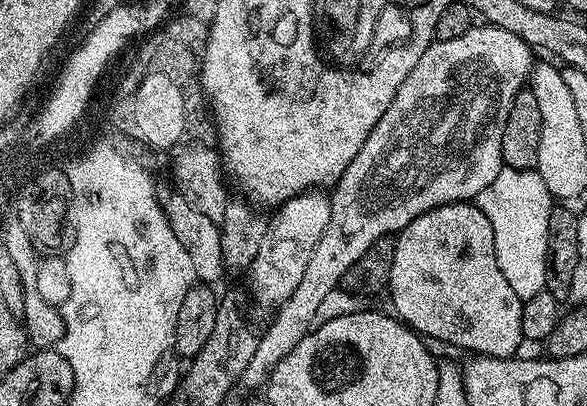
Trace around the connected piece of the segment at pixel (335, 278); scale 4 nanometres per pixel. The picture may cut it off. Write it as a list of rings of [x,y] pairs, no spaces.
[[[486,23],[476,24],[469,31],[465,31],[465,35],[457,35],[453,39],[434,40],[431,46],[421,55],[421,59],[417,59],[413,69],[405,75],[405,79],[401,83],[401,87],[397,87],[397,93],[393,95],[393,103],[389,103],[385,114],[381,115],[381,119],[377,119],[374,124],[373,131],[369,131],[369,139],[362,144],[361,150],[350,161],[349,167],[345,169],[344,175],[336,182],[332,193],[330,194],[330,219],[329,225],[322,233],[321,239],[318,240],[314,247],[313,253],[309,257],[309,264],[305,267],[305,274],[302,276],[301,283],[289,300],[278,306],[274,312],[274,319],[271,325],[260,334],[257,350],[253,353],[253,358],[243,372],[241,383],[243,387],[259,390],[266,386],[268,378],[271,376],[273,367],[281,361],[311,331],[311,322],[325,296],[338,288],[342,284],[342,279],[351,265],[355,263],[375,243],[383,237],[398,235],[404,227],[409,223],[413,223],[413,219],[417,219],[421,215],[425,215],[425,211],[433,211],[442,205],[448,205],[454,201],[471,201],[475,199],[479,192],[484,191],[489,183],[493,183],[493,179],[497,179],[497,175],[503,170],[503,156],[501,155],[501,135],[505,131],[505,119],[509,115],[511,105],[515,101],[515,97],[528,84],[531,71],[533,68],[533,60],[531,61],[532,46],[527,45],[521,39],[517,39],[517,35],[513,35],[513,31],[505,31],[496,25],[488,25]]]

